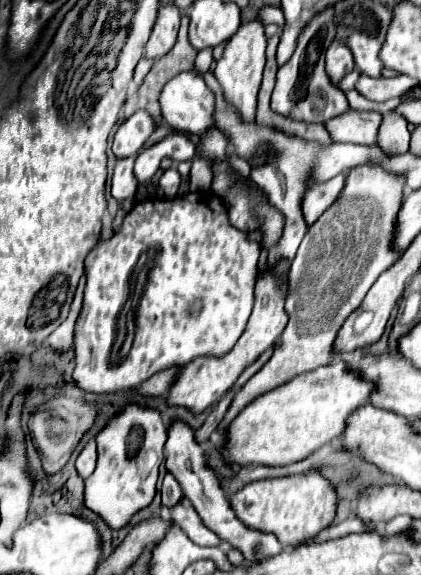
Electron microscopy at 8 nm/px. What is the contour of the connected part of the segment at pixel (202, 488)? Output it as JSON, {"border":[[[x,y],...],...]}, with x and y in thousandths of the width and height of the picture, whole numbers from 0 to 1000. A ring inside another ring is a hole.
{"border":[[[411,729],[401,736],[401,763],[397,763],[397,774],[392,774],[392,784],[397,784],[392,809],[397,809],[397,819],[406,819],[420,830],[420,837],[430,840],[435,861],[444,868],[454,868],[454,875],[458,875],[463,889],[473,892],[473,899],[482,903],[482,910],[525,941],[539,941],[539,944],[549,944],[549,951],[568,955],[582,972],[610,972],[610,969],[648,969],[648,965],[658,965],[667,958],[667,944],[663,944],[663,937],[648,927],[625,927],[625,923],[610,923],[610,920],[591,920],[591,917],[582,917],[582,910],[572,910],[563,903],[558,889],[544,878],[539,861],[520,847],[520,830],[492,809],[482,781],[463,767],[458,753],[463,750],[439,732],[430,732],[430,729]]]}

